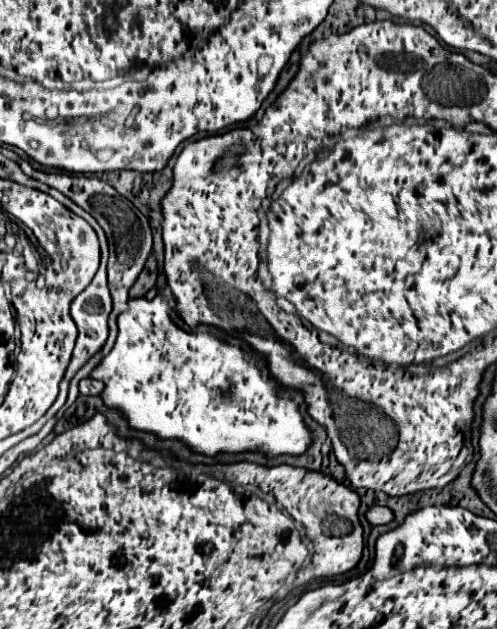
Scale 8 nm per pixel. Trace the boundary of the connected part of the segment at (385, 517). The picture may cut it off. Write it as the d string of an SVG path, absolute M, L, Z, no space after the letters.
M372 506L368 512L366 512L366 520L372 524L372 526L380 526L380 524L388 524L392 522L394 514L390 508L384 508L384 506Z

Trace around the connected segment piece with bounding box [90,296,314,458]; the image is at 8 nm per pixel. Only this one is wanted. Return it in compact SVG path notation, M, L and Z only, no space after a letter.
M144 296L128 300L128 308L118 316L118 338L116 338L116 344L110 350L110 354L106 354L102 358L102 362L90 372L90 376L104 382L104 390L100 394L104 406L108 406L112 410L118 410L124 416L124 420L128 422L128 428L132 428L136 432L150 432L150 434L158 436L160 440L178 440L178 442L186 444L190 448L190 452L204 454L208 458L214 458L218 454L240 454L240 452L258 452L258 454L264 454L266 458L276 458L276 456L282 456L282 454L302 456L304 452L308 452L308 448L312 446L312 440L314 440L310 428L302 420L298 404L294 400L290 400L290 398L280 398L278 396L278 392L272 386L272 382L268 380L268 376L262 376L262 370L256 364L252 364L248 352L244 352L236 344L230 344L230 342L218 338L212 332L186 332L186 330L182 330L180 326L176 326L172 322L170 312L168 312L168 302L162 296L156 296L154 300L146 300Z

